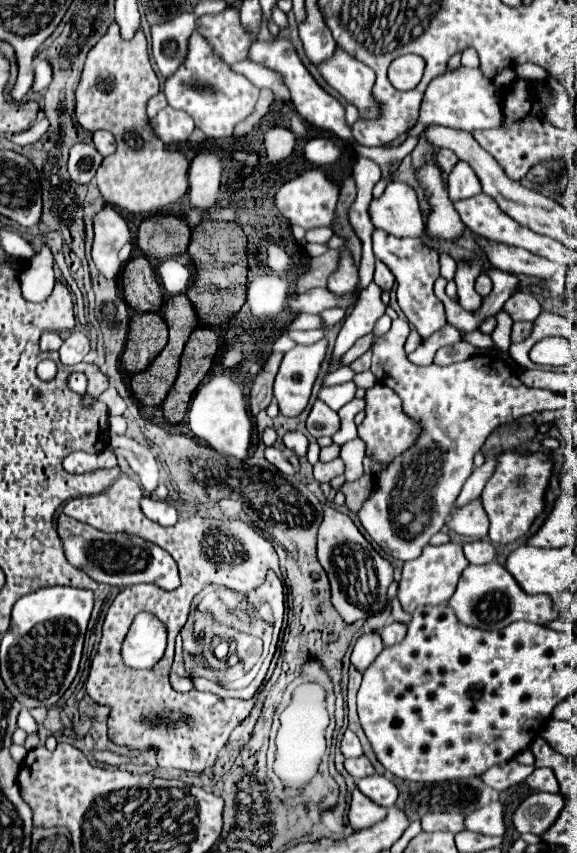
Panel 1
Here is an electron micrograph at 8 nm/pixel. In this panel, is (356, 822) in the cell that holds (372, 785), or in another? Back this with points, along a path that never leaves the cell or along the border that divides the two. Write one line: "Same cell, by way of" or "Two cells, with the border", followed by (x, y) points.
Two cells, with the border (357, 788), (365, 796), (373, 800), (373, 802), (388, 809)

